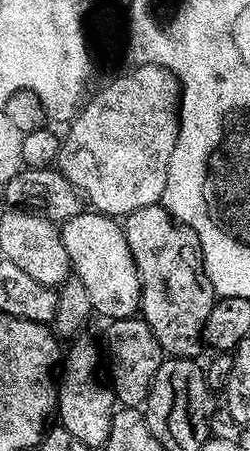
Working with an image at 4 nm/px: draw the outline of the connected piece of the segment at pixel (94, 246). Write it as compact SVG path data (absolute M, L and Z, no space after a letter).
M83 209L62 224L61 232L73 273L77 277L81 277L81 285L85 285L85 289L89 292L89 301L94 314L96 316L104 315L104 320L107 321L132 318L140 310L141 285L137 265L133 261L133 253L129 253L129 243L120 220L109 215L101 215L94 209Z

